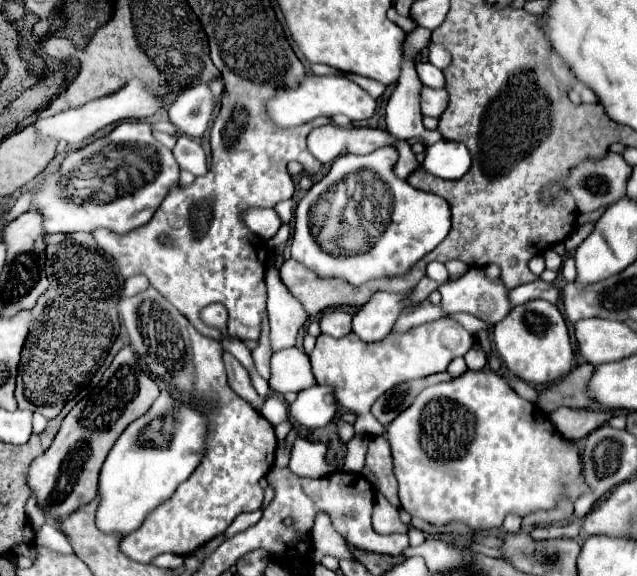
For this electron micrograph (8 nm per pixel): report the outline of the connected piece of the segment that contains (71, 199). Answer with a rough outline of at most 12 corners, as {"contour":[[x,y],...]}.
{"contour":[[121,122],[35,180],[45,234],[151,220],[179,166]]}

